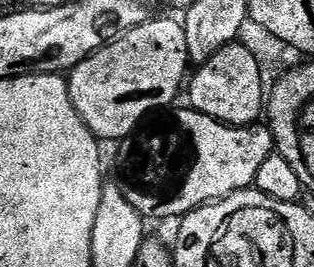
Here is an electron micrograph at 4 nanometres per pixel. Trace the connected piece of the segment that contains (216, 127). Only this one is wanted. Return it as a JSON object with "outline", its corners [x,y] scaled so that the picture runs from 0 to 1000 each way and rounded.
{"outline":[[[573,404],[557,423],[570,442],[586,442],[586,472],[611,487],[624,562],[637,562],[637,607],[624,607],[624,637],[611,637],[611,667],[599,667],[599,697],[586,697],[586,727],[573,727],[573,742],[433,742],[433,712],[408,727],[414,764],[427,764],[436,794],[471,824],[570,824],[662,757],[688,757],[761,712],[793,708],[815,678],[822,629],[834,629],[834,599],[873,573],[866,494],[850,468],[726,472],[608,404]]]}

